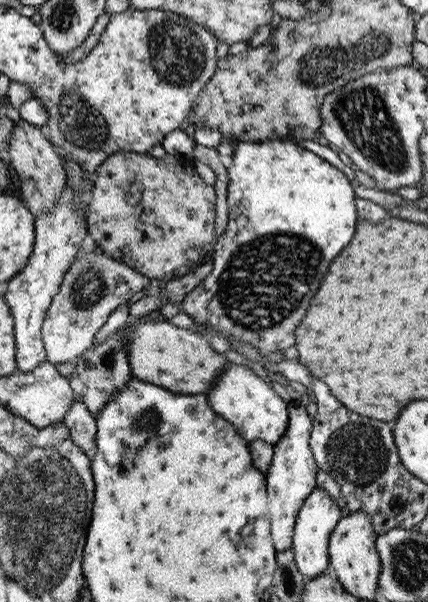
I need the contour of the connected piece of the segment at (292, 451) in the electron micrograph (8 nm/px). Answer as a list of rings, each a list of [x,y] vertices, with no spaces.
[[[292,401],[288,406],[289,423],[282,440],[273,448],[273,462],[266,475],[266,494],[268,515],[271,519],[270,536],[274,548],[278,552],[292,549],[294,526],[296,518],[307,496],[317,487],[316,478],[318,467],[315,464],[310,448],[310,433],[312,432],[312,419],[308,416],[306,408],[300,403]]]

